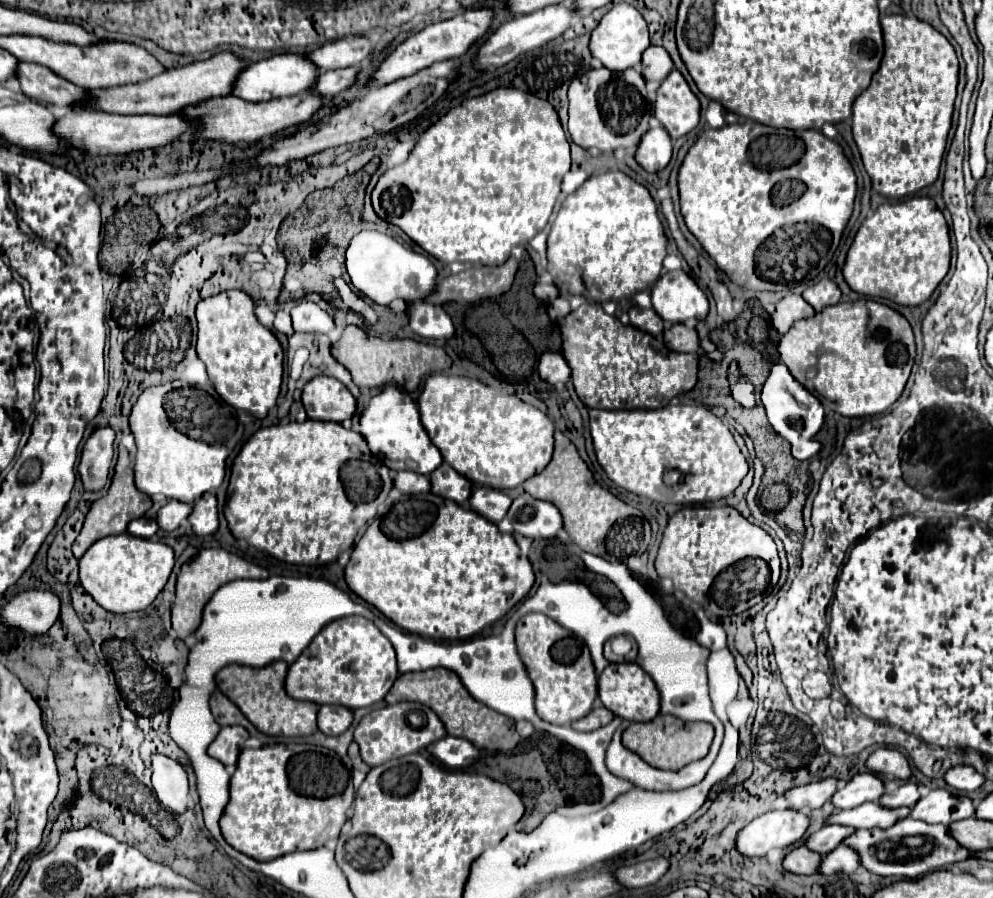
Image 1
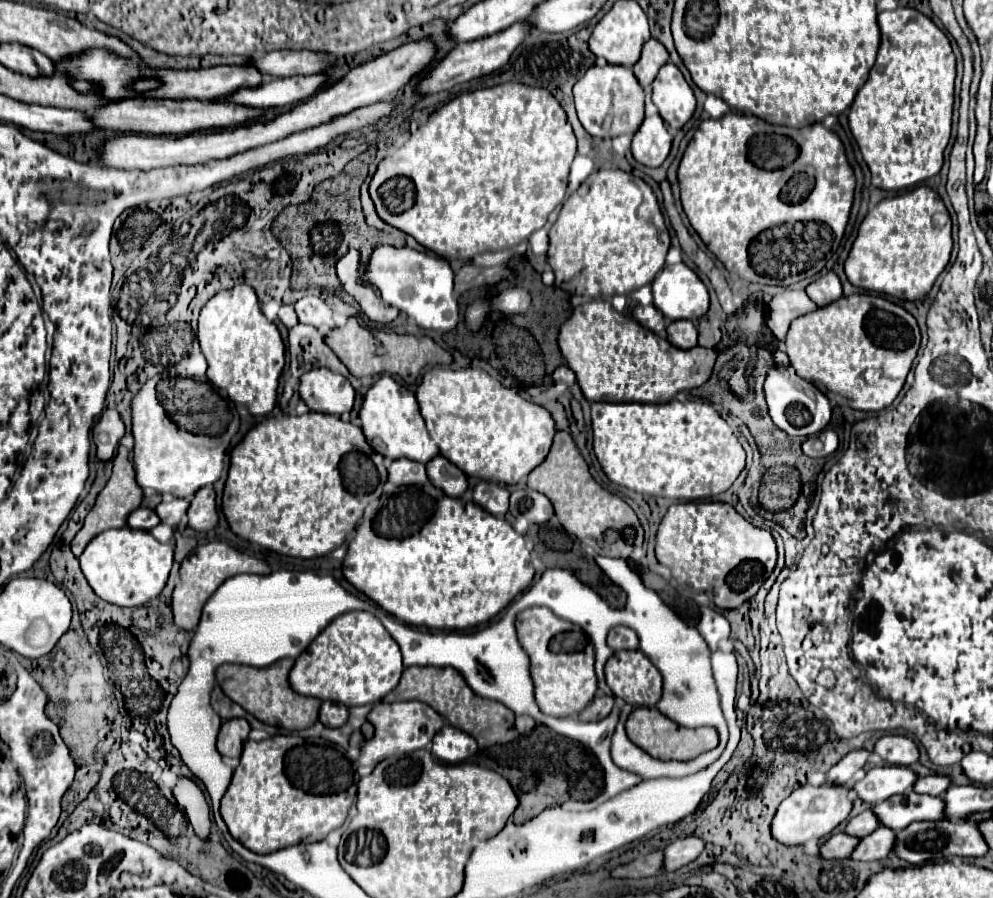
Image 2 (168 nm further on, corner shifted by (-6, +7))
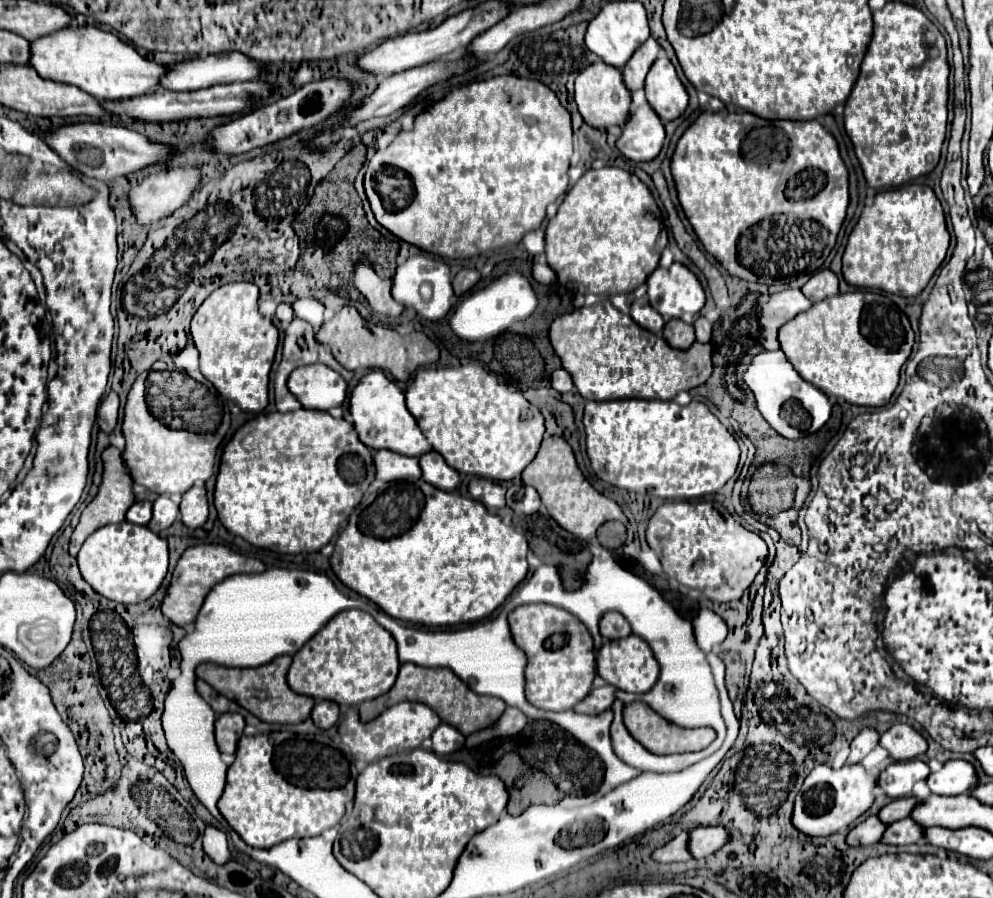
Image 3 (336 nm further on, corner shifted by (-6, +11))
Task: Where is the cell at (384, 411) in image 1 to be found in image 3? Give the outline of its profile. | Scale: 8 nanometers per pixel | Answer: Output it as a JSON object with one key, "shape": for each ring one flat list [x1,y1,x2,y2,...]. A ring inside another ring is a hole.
{"shape":[[383,371,367,373,353,389,349,399,349,419,355,425,359,439,371,449,389,449,413,457,421,457,431,451,431,443,423,437,415,417,405,405,403,391]]}

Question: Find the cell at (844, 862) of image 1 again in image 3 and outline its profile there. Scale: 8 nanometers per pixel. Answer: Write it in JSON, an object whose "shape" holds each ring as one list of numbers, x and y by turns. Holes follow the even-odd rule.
{"shape":[[903,819,887,825,887,833,879,839,883,845,911,845,923,837,923,827,919,827,913,819]]}

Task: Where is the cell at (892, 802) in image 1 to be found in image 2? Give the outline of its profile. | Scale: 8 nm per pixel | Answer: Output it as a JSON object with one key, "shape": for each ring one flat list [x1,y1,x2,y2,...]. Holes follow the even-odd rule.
{"shape":[[929,775,929,777,919,777,915,783,915,791,917,793,925,793,925,795,943,795,951,785,951,777,947,775]]}

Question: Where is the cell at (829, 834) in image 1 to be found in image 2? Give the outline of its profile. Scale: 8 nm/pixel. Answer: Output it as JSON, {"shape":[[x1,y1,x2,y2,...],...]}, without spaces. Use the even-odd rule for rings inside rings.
{"shape":[[863,811,861,815,857,815,849,821,845,833,855,833,857,837,865,837,865,835,873,833,879,825,881,825,881,821,877,819,877,815,873,811]]}

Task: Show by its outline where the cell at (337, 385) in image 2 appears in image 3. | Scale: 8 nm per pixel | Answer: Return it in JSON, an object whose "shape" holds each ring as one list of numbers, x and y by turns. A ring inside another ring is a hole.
{"shape":[[305,365,295,369,287,381,289,391,305,409,329,411,347,399,345,379,327,365]]}

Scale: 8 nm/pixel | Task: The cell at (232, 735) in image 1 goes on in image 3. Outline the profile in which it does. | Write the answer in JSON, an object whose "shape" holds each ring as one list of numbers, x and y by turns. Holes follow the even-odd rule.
{"shape":[[239,713,219,715,219,719,215,721,215,737,221,753,235,753,243,729,245,729,245,719]]}

